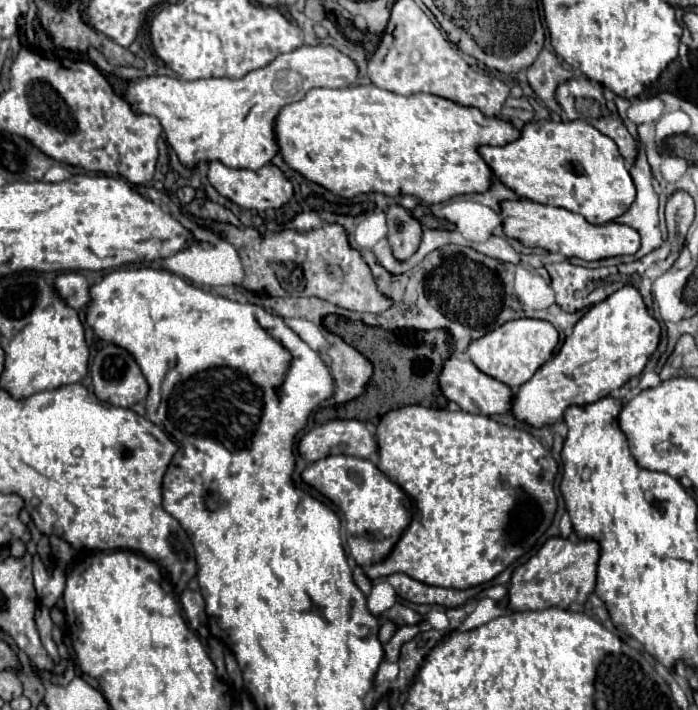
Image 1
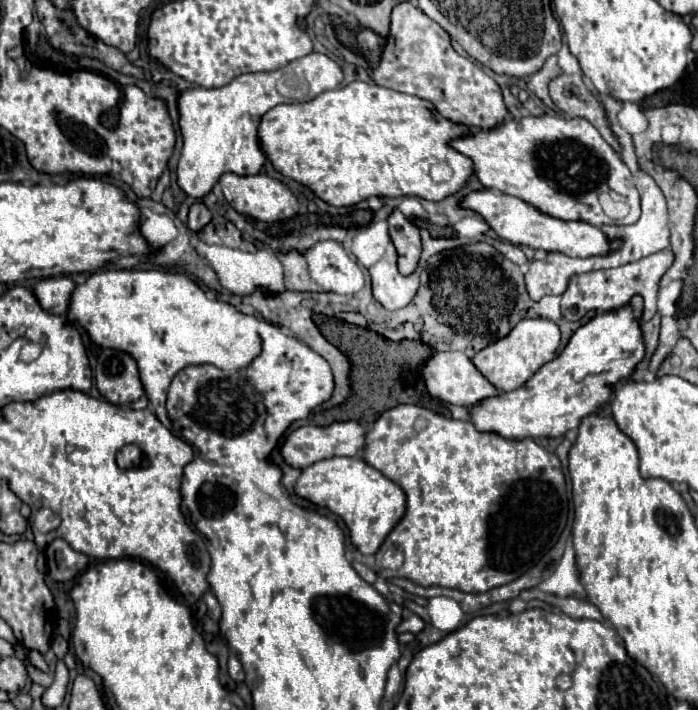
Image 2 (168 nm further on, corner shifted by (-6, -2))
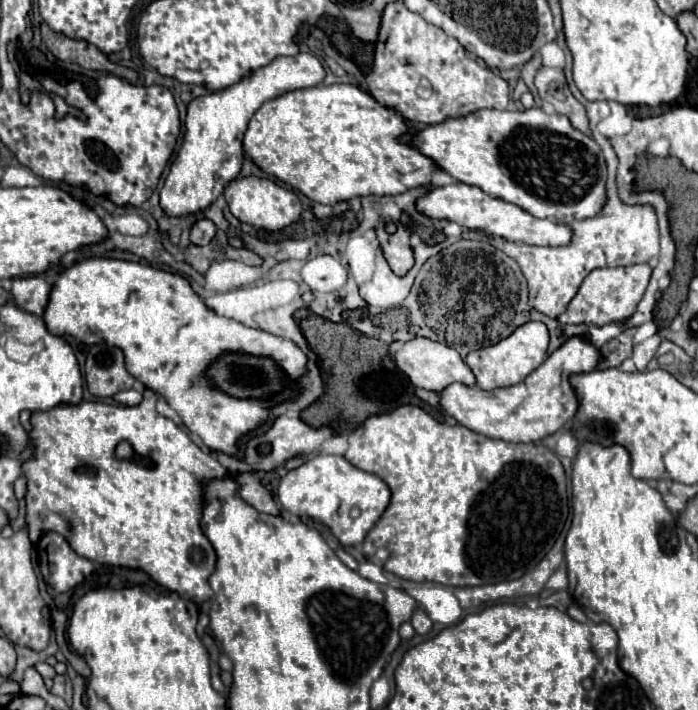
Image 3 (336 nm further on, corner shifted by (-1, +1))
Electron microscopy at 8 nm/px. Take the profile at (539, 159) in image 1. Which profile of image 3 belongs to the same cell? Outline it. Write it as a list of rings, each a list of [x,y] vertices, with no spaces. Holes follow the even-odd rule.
[[[539,107],[525,111],[481,109],[467,117],[449,117],[415,135],[401,135],[401,143],[419,149],[457,181],[519,205],[539,219],[567,223],[595,217],[605,201],[607,167],[599,145],[577,131],[567,117],[547,115]]]

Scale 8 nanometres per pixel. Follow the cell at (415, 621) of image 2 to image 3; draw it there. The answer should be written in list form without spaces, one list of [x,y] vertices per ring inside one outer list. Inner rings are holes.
[[[415,609],[413,617],[411,617],[411,625],[413,625],[413,629],[415,629],[419,635],[425,635],[425,633],[431,631],[433,621],[427,617],[427,613],[425,613],[423,609]]]

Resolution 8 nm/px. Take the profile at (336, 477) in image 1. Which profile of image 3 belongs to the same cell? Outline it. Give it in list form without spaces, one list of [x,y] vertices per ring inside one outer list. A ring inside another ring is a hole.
[[[317,455],[279,479],[277,499],[291,515],[309,517],[325,525],[343,547],[351,547],[359,545],[375,521],[379,521],[389,505],[391,491],[383,479],[353,467],[341,455]]]

